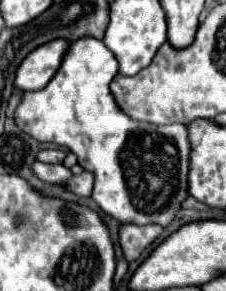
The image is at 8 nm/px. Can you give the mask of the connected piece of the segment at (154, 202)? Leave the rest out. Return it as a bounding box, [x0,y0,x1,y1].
[16,36,188,226]

